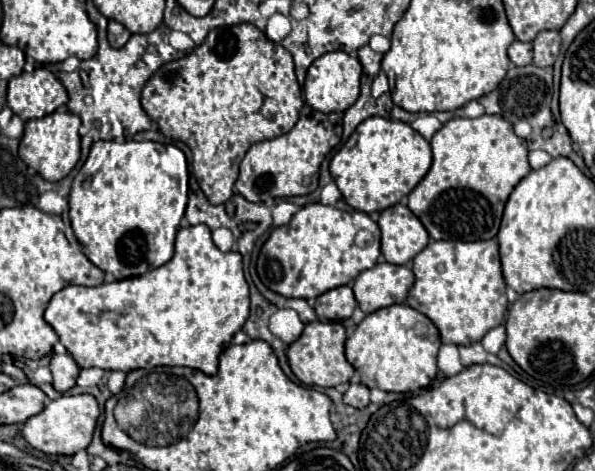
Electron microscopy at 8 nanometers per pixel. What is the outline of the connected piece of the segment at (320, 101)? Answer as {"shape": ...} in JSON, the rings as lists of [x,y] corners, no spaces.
{"shape":[[[343,51],[325,53],[319,59],[315,59],[307,71],[307,79],[303,85],[305,101],[309,107],[321,113],[345,111],[359,97],[359,79],[361,79],[361,63],[357,57],[351,57],[349,53],[343,53]]]}

